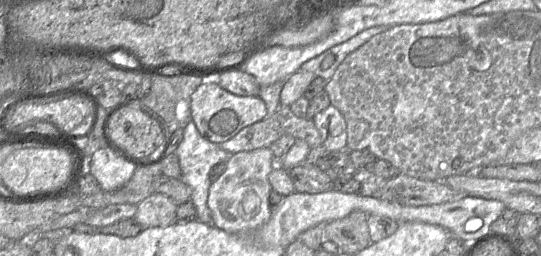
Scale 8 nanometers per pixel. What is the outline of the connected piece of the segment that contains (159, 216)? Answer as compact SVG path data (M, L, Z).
M154 192L137 204L133 220L141 228L166 227L176 221L177 206L168 196Z

